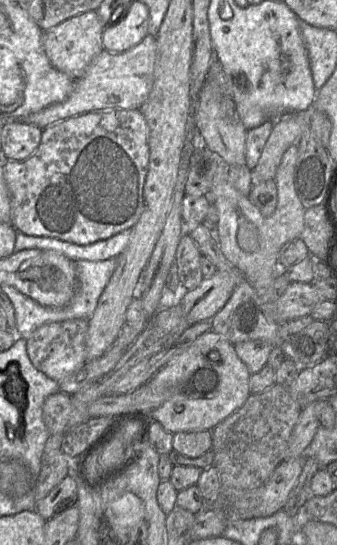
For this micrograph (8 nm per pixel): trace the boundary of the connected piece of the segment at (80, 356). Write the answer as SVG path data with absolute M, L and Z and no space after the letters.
M86 319L50 322L40 326L26 340L32 364L37 370L58 382L75 374L87 362L85 340L88 328L89 320Z

